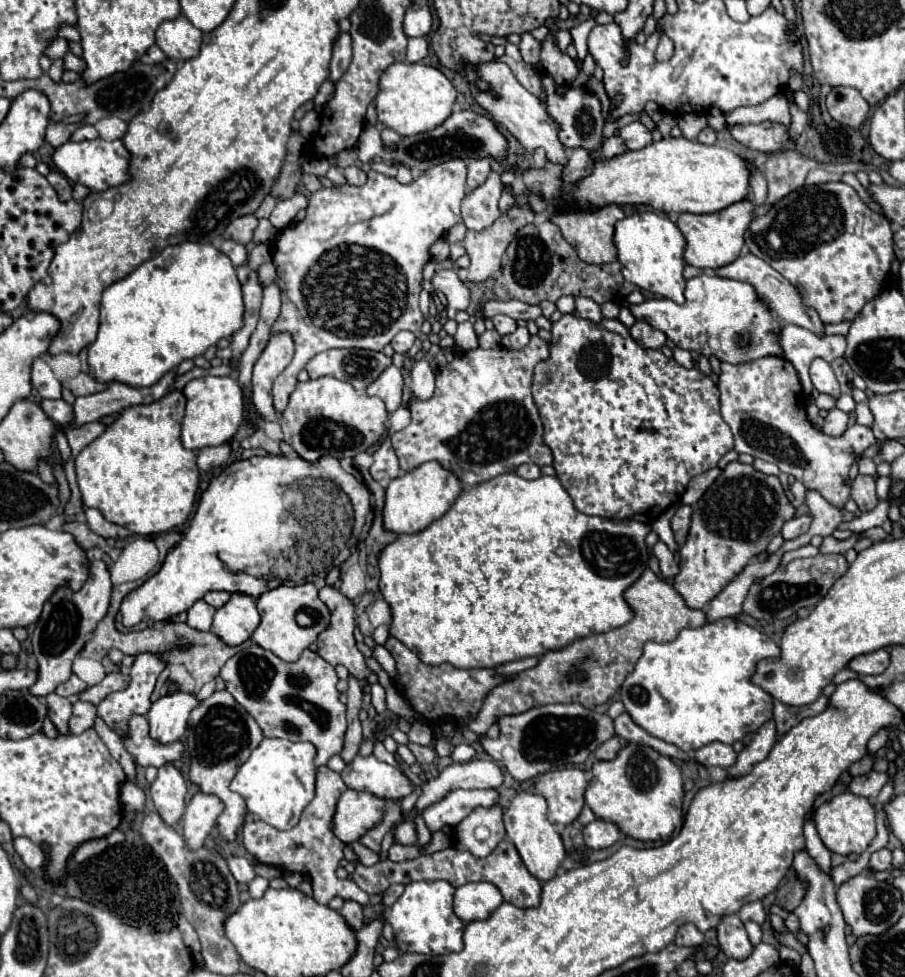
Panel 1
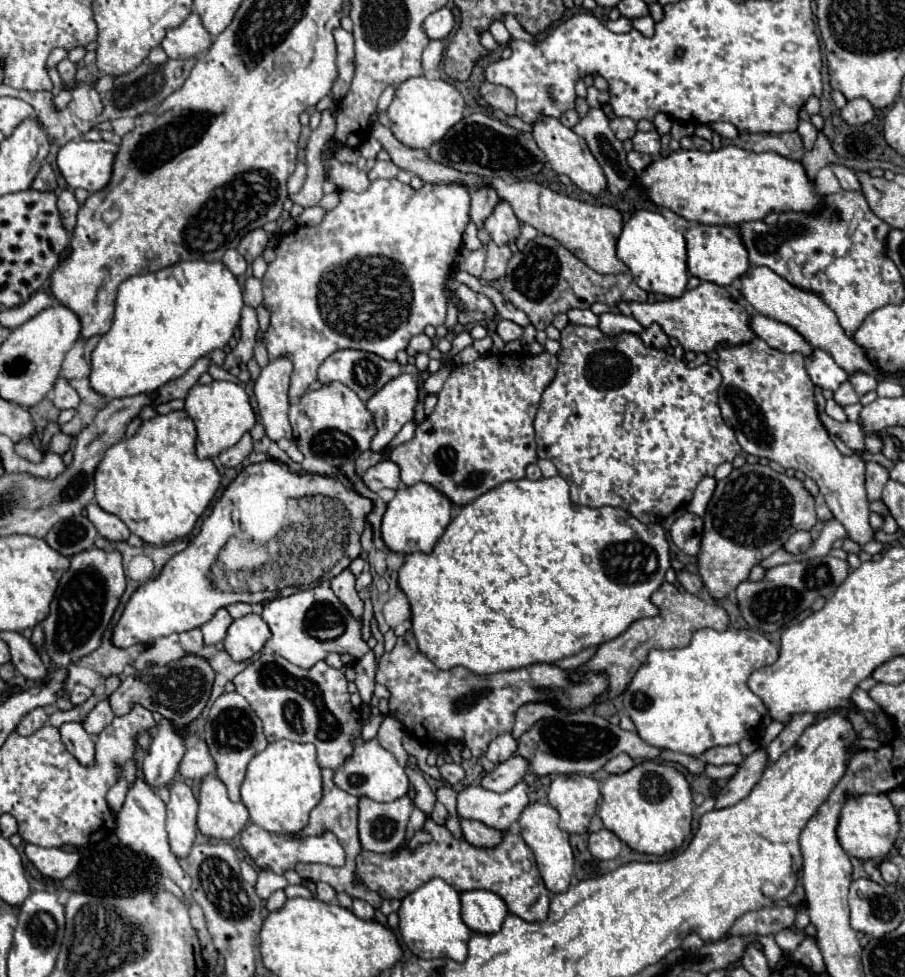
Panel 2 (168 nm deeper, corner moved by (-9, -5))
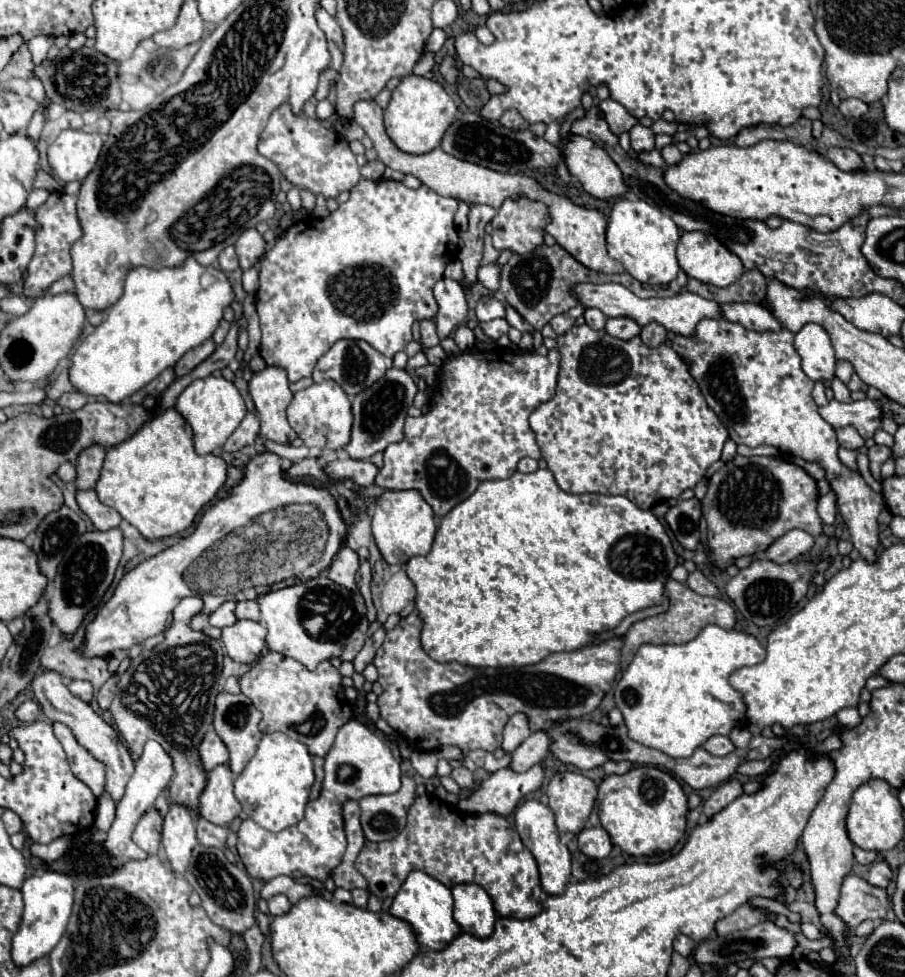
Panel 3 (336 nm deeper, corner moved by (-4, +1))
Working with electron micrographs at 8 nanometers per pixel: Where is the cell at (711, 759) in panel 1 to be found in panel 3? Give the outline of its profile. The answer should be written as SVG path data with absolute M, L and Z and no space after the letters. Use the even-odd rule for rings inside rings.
M711 736L711 738L703 744L703 748L705 748L707 752L715 754L715 756L727 756L731 750L735 750L733 742L731 742L727 736Z

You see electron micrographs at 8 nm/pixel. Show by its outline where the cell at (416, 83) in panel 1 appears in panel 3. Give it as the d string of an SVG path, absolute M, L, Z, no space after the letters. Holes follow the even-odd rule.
M409 74L391 94L391 102L385 108L385 128L399 150L407 154L427 154L439 148L443 134L455 120L455 114L457 106L439 82Z

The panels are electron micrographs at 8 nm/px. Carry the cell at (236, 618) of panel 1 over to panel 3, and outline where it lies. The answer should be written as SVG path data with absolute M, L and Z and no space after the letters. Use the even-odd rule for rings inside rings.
M237 620L233 626L223 628L223 644L227 654L241 664L255 664L265 648L267 630L259 622Z

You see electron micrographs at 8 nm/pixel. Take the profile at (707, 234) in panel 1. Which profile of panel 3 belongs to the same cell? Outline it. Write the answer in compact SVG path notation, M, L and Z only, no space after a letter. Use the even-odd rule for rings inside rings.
M683 232L677 246L677 260L681 270L703 284L729 286L743 274L743 264L711 234Z

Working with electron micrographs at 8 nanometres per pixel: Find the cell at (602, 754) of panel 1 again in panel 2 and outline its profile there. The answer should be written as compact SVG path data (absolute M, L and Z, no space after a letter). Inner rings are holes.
M618 754L604 766L604 770L608 774L622 774L622 772L628 772L628 768L632 766L634 766L634 760L628 754Z

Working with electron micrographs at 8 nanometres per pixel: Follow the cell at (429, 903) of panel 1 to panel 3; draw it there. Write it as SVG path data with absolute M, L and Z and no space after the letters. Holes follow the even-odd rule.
M411 872L407 880L403 882L401 890L393 898L393 904L389 908L389 914L409 922L415 928L417 940L423 948L429 950L443 950L447 944L453 942L453 938L459 934L459 926L453 920L453 896L447 886L437 882L425 872Z

